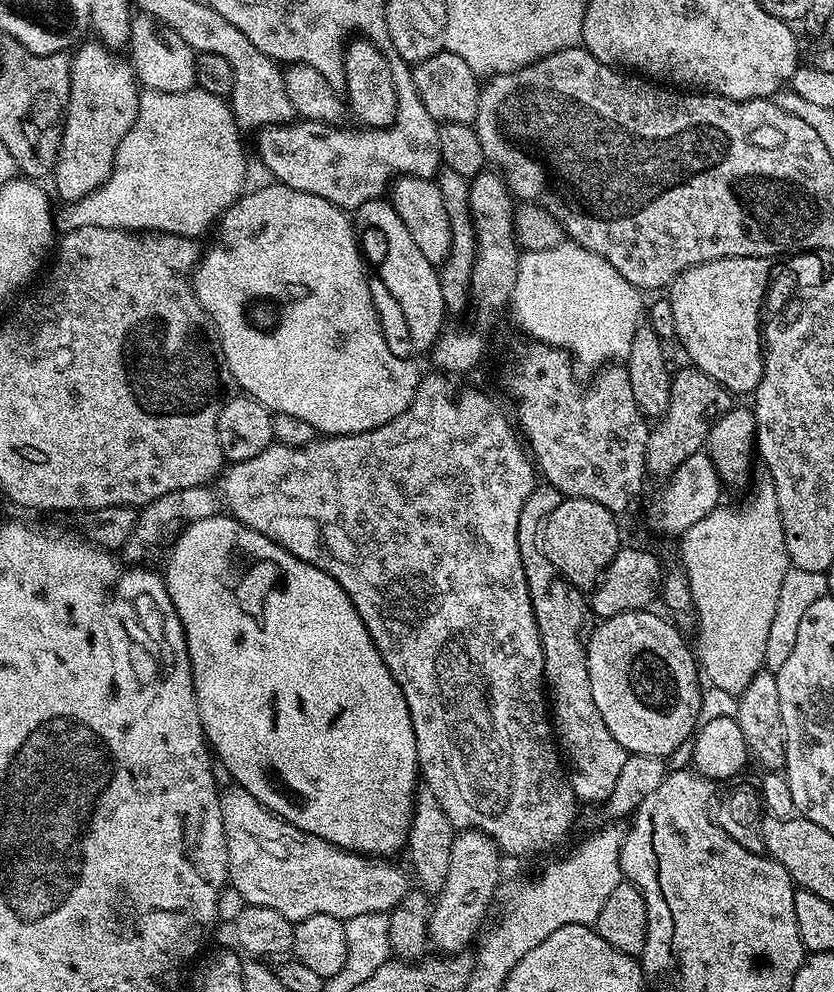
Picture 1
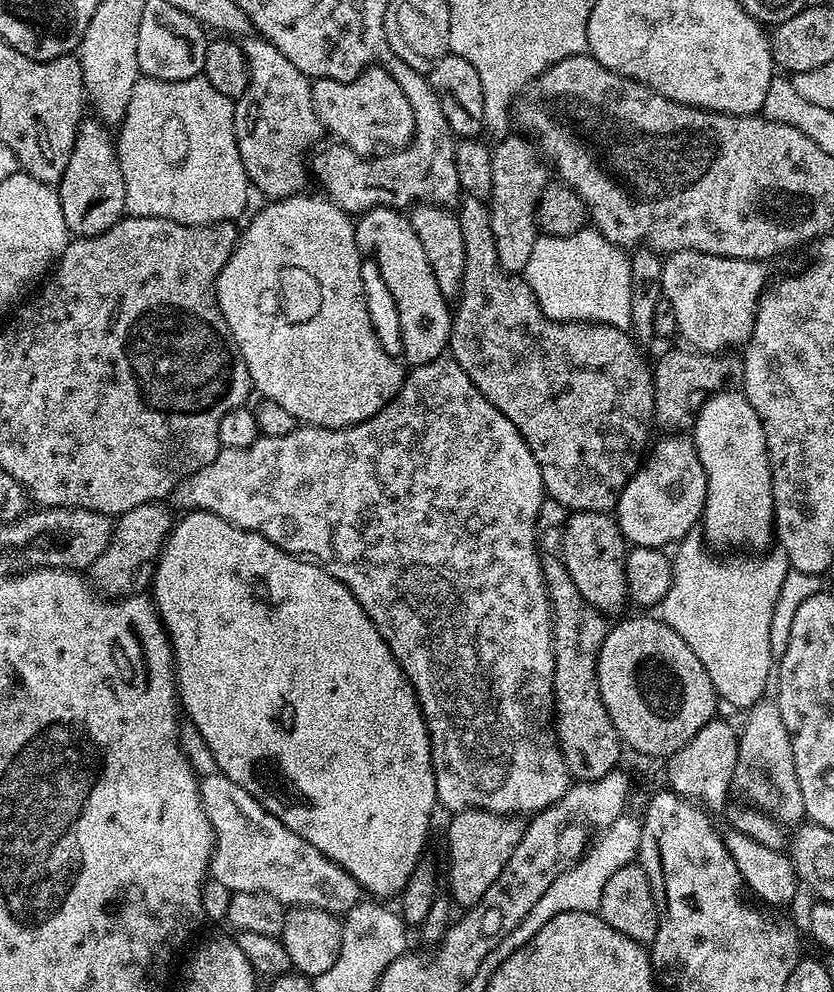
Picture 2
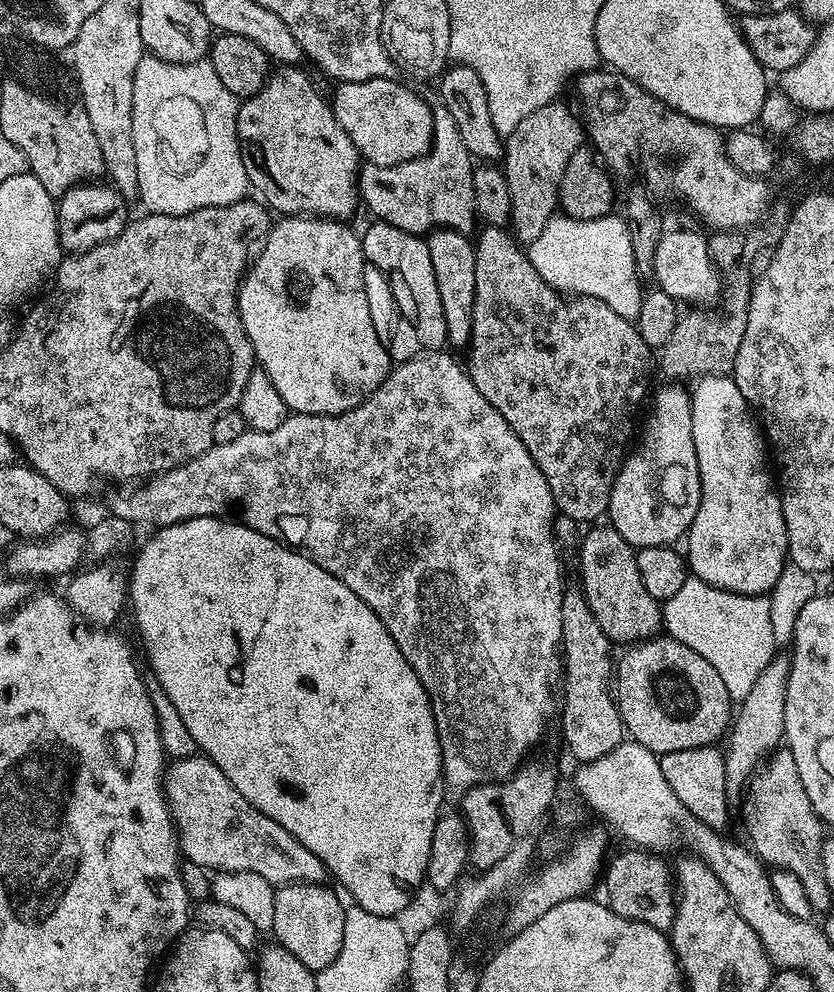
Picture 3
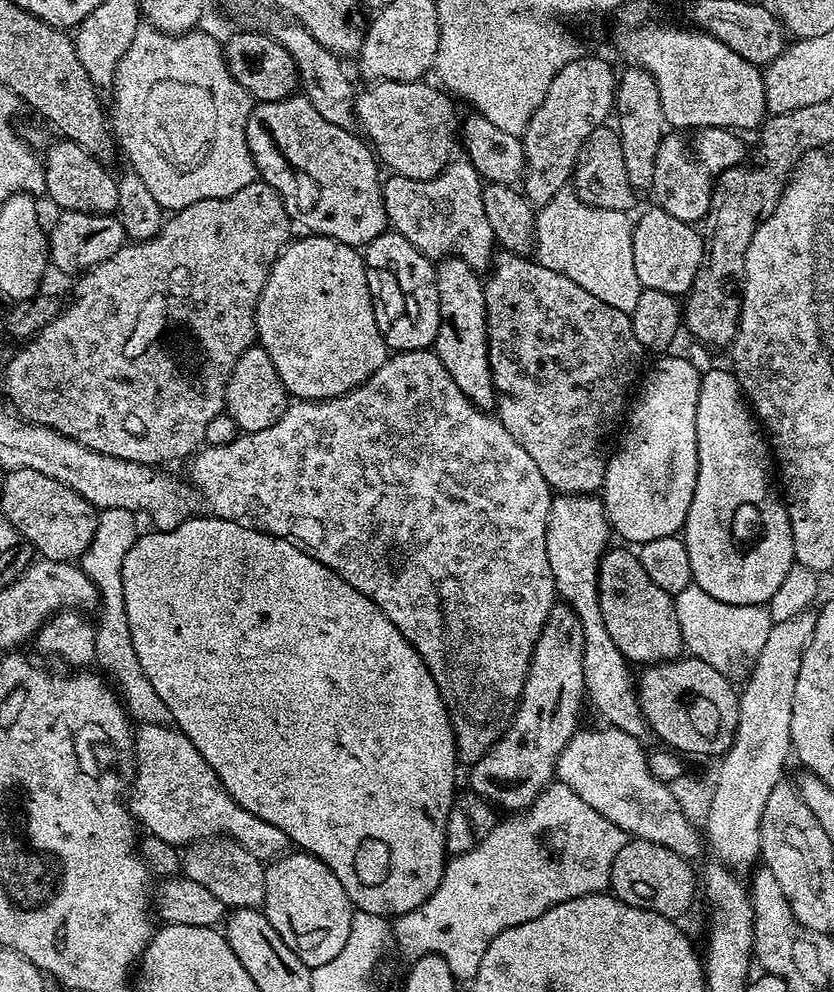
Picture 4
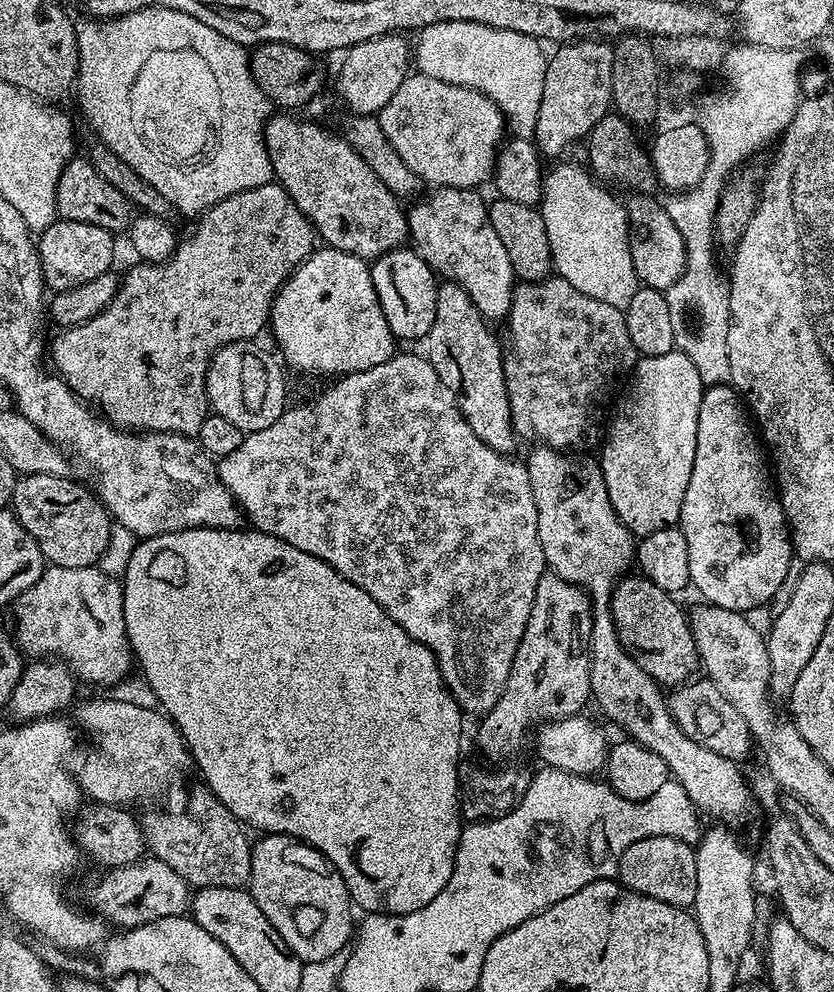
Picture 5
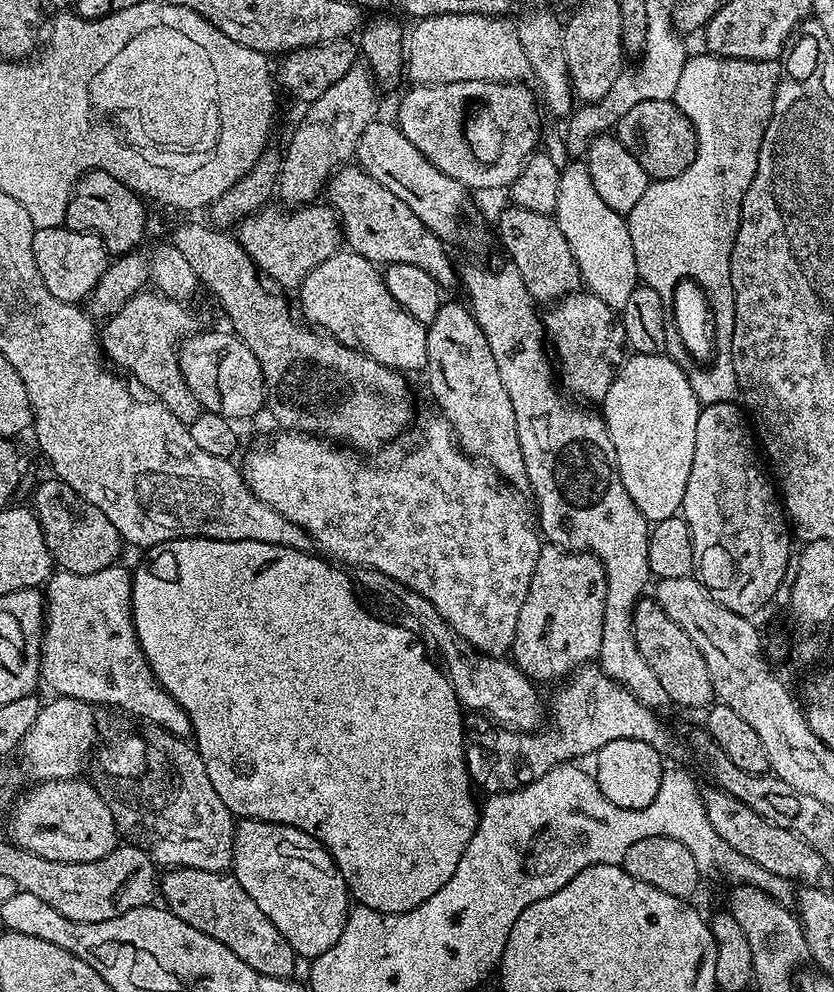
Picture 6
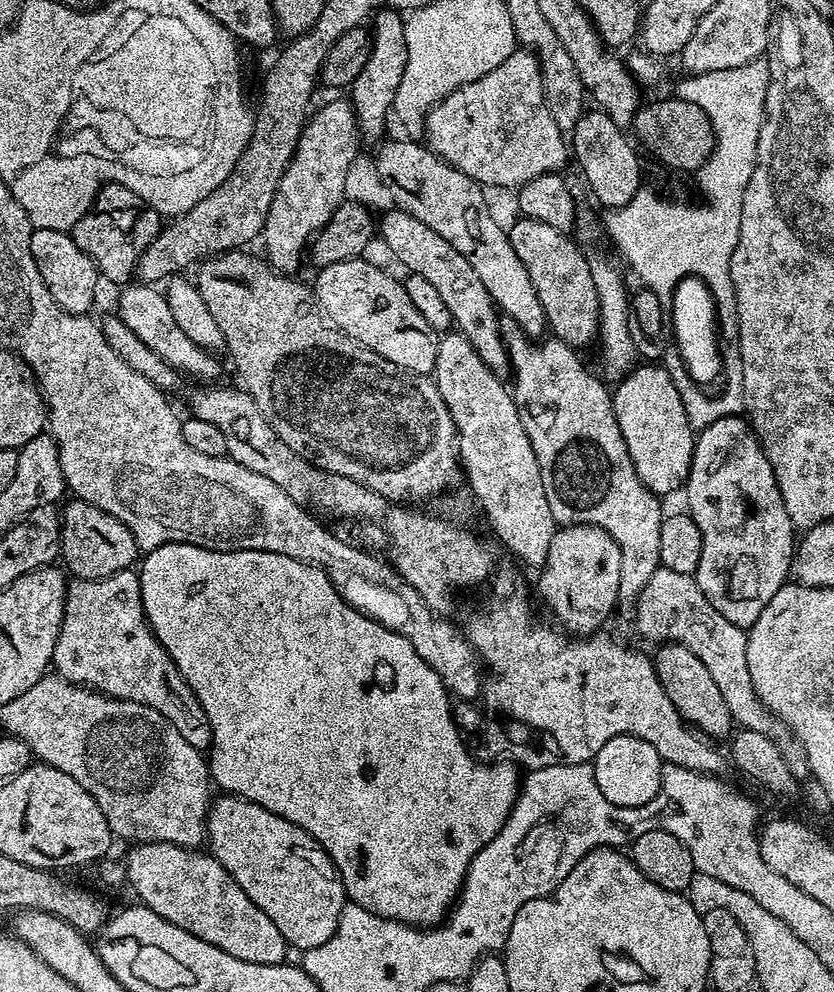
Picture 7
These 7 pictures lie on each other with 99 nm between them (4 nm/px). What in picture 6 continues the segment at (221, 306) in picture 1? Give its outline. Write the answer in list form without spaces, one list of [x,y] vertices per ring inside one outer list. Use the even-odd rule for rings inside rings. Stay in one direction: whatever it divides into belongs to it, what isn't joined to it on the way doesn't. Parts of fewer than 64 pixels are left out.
[[[351,250],[335,252],[322,262],[322,266],[310,270],[299,286],[298,295],[303,319],[347,348],[356,348],[401,374],[427,369],[427,327],[411,316],[390,290],[386,290],[381,269],[371,260]]]

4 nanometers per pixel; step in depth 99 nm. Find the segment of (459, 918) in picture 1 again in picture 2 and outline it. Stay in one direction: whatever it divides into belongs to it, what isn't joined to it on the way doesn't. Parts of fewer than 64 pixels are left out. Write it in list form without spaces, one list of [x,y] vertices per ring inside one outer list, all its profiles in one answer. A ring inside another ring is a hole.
[[[468,808],[465,812],[455,813],[451,819],[448,824],[447,891],[457,905],[461,904],[461,909],[467,910],[478,903],[482,894],[490,890],[494,878],[502,874],[502,866],[510,862],[510,854],[514,854],[518,842],[522,842],[526,824],[515,815],[503,816],[484,808]]]

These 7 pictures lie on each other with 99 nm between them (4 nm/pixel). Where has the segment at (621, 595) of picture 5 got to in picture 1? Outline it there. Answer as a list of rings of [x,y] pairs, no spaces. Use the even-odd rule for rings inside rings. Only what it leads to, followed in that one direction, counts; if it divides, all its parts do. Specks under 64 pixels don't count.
[[[564,498],[558,510],[544,519],[544,530],[540,534],[540,548],[550,558],[550,562],[560,571],[561,576],[581,590],[588,590],[598,579],[598,570],[603,569],[614,558],[614,554],[622,546],[620,540],[620,524],[617,513],[611,512],[606,506],[598,506],[598,502],[590,502],[590,498]]]

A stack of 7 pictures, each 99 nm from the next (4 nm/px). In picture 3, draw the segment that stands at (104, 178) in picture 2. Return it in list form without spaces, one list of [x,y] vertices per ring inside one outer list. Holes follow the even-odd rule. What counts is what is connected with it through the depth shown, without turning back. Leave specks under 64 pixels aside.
[[[85,182],[66,190],[66,194],[58,197],[56,206],[61,249],[68,254],[79,254],[118,238],[130,222],[128,204],[126,197],[108,182]]]

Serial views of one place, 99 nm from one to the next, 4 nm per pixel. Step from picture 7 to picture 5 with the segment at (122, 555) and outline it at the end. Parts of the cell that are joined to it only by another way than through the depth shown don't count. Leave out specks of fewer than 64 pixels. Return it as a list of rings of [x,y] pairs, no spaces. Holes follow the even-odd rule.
[[[21,475],[12,491],[10,508],[30,538],[38,542],[38,550],[49,565],[90,568],[99,565],[114,521],[95,491],[72,479],[71,475]]]

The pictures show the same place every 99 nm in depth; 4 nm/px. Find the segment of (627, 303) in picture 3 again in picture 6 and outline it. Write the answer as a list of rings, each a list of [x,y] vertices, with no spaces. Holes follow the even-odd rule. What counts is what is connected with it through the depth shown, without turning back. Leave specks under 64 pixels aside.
[[[570,162],[561,168],[554,219],[562,234],[566,234],[574,262],[578,262],[583,287],[602,298],[606,306],[623,310],[626,298],[634,294],[638,283],[628,221],[602,202],[584,162]]]

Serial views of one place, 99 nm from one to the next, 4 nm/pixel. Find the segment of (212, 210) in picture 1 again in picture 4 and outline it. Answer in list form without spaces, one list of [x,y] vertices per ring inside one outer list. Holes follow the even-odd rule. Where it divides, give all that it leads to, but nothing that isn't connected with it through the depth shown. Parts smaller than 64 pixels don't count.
[[[144,22],[134,34],[134,42],[130,42],[130,50],[122,54],[122,62],[118,62],[118,70],[112,79],[110,95],[112,95],[112,108],[110,104],[110,127],[114,133],[115,142],[122,151],[122,156],[129,160],[131,171],[146,182],[146,190],[154,194],[154,202],[158,202],[160,207],[169,213],[181,212],[186,206],[194,206],[194,202],[202,202],[206,198],[226,198],[230,194],[238,194],[242,186],[250,186],[258,179],[256,164],[252,160],[252,155],[248,149],[248,144],[244,140],[244,125],[250,118],[254,107],[253,101],[246,98],[242,86],[232,80],[230,70],[224,61],[224,49],[221,41],[215,40],[208,32],[193,30],[173,34],[164,32],[154,25]]]

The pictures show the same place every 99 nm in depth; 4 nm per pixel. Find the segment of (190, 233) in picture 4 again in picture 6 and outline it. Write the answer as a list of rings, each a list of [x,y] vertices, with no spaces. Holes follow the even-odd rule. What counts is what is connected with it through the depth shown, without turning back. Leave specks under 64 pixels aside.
[[[324,202],[296,206],[291,210],[272,207],[259,208],[253,216],[240,221],[238,239],[248,257],[256,263],[257,269],[269,281],[272,279],[277,284],[275,285],[277,289],[296,290],[308,277],[310,270],[322,266],[326,258],[341,251],[345,243],[344,229],[340,227],[340,217],[337,216],[336,211]],[[283,210],[288,212],[283,212]],[[145,290],[130,298],[122,310],[107,317],[103,324],[98,332],[103,355],[121,373],[136,379],[148,391],[145,393],[165,404],[174,418],[192,424],[202,409],[190,386],[186,386],[186,378],[182,378],[179,354],[182,341],[197,327],[188,306],[155,290]]]

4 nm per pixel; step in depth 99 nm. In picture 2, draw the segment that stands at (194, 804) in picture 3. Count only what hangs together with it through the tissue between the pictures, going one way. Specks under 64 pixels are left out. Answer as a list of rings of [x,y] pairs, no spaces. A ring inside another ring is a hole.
[[[217,772],[200,780],[200,801],[206,810],[206,818],[212,827],[212,862],[210,865],[211,879],[224,883],[234,892],[261,892],[270,894],[270,898],[278,898],[285,906],[298,908],[321,908],[333,914],[343,914],[359,904],[362,889],[358,881],[342,866],[330,862],[322,850],[314,850],[306,838],[294,834],[274,814],[270,814],[242,786],[230,782],[223,774]]]

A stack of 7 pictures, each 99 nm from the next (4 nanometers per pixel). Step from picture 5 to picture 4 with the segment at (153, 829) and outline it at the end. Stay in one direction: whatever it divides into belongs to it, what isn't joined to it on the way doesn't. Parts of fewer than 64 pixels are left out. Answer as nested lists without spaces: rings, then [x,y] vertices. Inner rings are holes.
[[[213,838],[210,840],[198,840],[189,844],[182,852],[182,872],[189,880],[198,882],[198,886],[206,886],[218,902],[224,904],[225,909],[235,910],[238,908],[260,908],[264,903],[266,894],[266,878],[264,877],[265,865],[250,850],[246,850],[238,842],[227,838]]]

